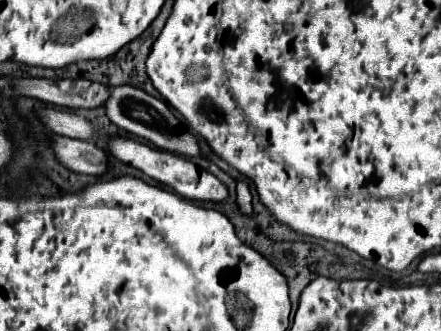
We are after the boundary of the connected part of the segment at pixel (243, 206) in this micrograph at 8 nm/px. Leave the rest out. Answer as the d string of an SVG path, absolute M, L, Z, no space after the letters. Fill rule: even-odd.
M238 181L238 187L236 187L236 203L238 203L238 209L240 213L244 215L252 215L252 195L250 195L250 189L244 181Z

